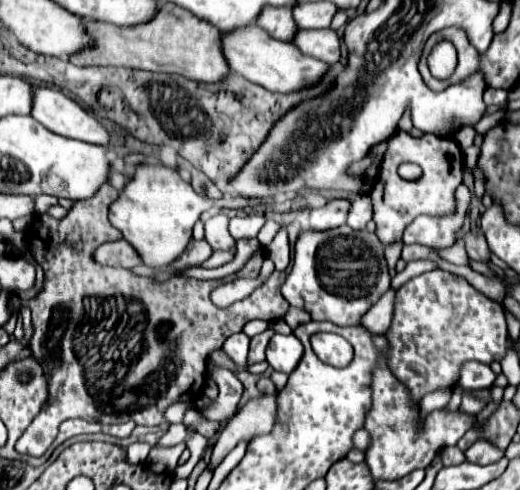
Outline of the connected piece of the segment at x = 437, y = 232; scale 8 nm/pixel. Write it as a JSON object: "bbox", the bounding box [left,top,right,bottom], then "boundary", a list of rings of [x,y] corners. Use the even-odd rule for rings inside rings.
{"bbox":[404,184,472,248],"boundary":[[[460,184],[454,194],[456,208],[454,214],[446,216],[418,216],[406,230],[404,230],[404,244],[432,244],[434,248],[444,248],[454,244],[454,236],[460,232],[466,212],[472,200],[472,192]]]}

